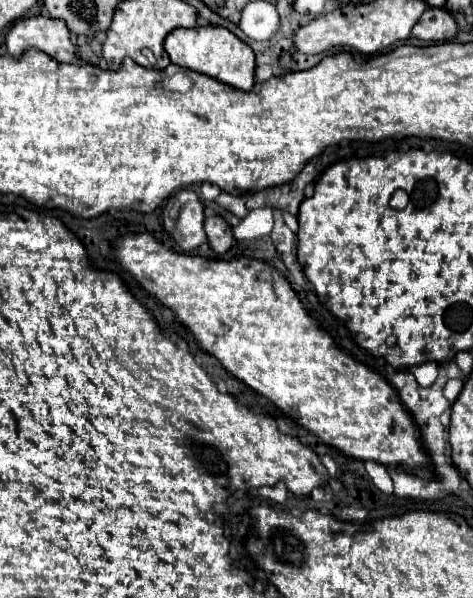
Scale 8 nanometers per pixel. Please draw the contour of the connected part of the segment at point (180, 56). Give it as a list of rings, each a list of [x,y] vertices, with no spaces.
[[[212,24],[194,26],[194,28],[176,28],[164,40],[164,50],[170,56],[170,60],[178,66],[184,66],[194,72],[202,72],[240,90],[252,90],[254,86],[254,68],[256,68],[254,52],[228,28],[212,26]]]

